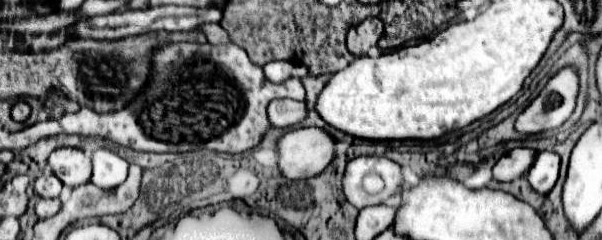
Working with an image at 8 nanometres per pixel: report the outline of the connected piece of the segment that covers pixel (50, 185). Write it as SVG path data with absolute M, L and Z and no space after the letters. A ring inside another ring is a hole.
M39 177L35 181L35 193L39 197L49 197L49 199L55 199L59 197L63 189L63 183L57 179L57 177Z

